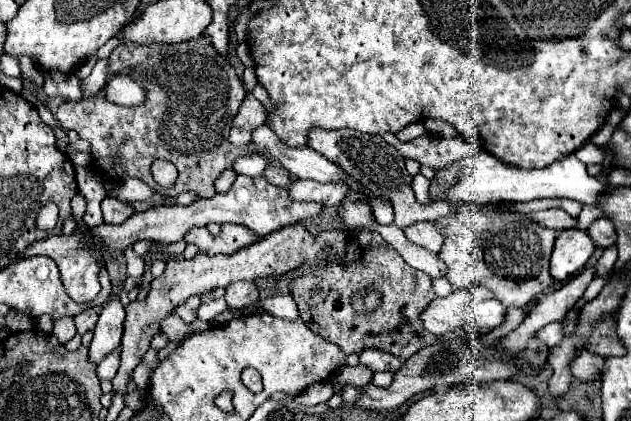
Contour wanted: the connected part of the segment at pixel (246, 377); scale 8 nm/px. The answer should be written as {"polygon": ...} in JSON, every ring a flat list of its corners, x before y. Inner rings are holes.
{"polygon":[[245,368,241,372,241,382,251,390,251,392,261,392,263,390,263,384,261,384,261,374,257,370,251,370,251,368]]}

